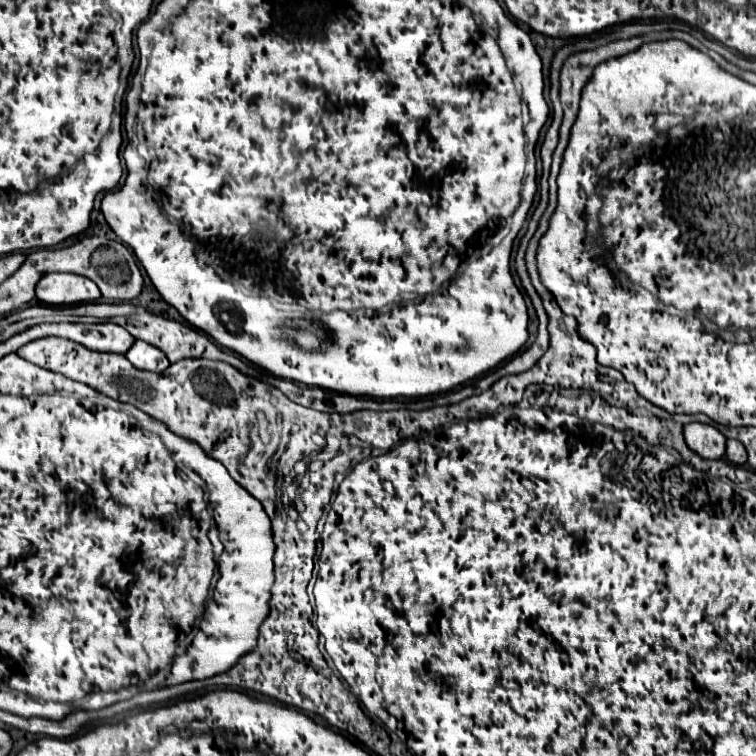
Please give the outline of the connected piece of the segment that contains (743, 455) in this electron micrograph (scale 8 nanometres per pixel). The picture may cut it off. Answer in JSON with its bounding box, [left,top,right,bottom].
[725,440,747,466]

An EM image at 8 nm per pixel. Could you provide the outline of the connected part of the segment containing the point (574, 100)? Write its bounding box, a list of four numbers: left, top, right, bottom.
[551,34,647,178]

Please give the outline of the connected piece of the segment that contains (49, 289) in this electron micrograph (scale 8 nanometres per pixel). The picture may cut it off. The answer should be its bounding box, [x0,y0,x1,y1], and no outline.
[35,274,101,304]

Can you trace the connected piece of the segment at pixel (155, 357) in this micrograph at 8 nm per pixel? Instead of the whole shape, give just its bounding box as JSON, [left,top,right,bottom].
[125,340,169,372]

